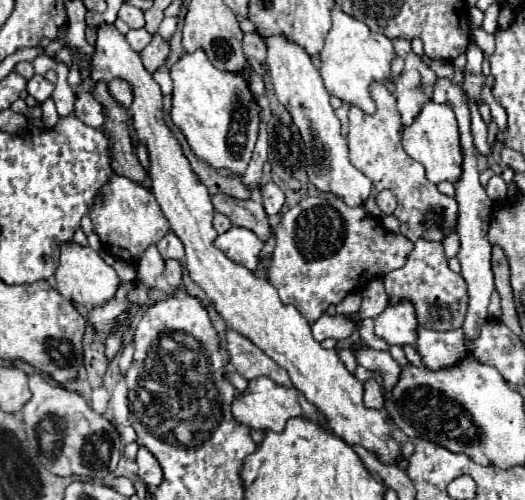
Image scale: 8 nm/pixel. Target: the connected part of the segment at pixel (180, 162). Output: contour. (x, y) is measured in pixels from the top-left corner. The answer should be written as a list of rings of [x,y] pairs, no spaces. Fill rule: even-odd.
[[[100,25],[96,53],[92,55],[92,79],[108,83],[114,77],[132,83],[136,91],[130,115],[134,121],[138,143],[144,143],[148,149],[150,189],[164,217],[168,219],[170,229],[184,243],[186,269],[192,281],[204,289],[204,293],[210,297],[216,311],[230,329],[248,337],[256,347],[260,347],[268,357],[272,357],[282,369],[288,371],[294,387],[302,391],[304,397],[326,415],[328,427],[336,437],[344,439],[348,445],[358,443],[374,451],[384,463],[396,463],[394,457],[398,455],[400,445],[392,437],[392,423],[386,419],[384,411],[372,411],[364,407],[364,385],[338,359],[338,350],[349,348],[360,341],[358,331],[338,341],[332,351],[324,349],[320,343],[314,341],[308,321],[298,313],[296,307],[284,305],[280,301],[278,291],[270,285],[268,279],[258,277],[246,267],[230,261],[220,249],[214,247],[214,239],[218,237],[218,233],[212,227],[212,197],[200,177],[192,171],[190,161],[184,157],[176,135],[168,129],[164,119],[158,119],[158,113],[162,113],[160,85],[154,81],[152,73],[144,69],[140,55],[132,51],[126,37],[114,25]]]

